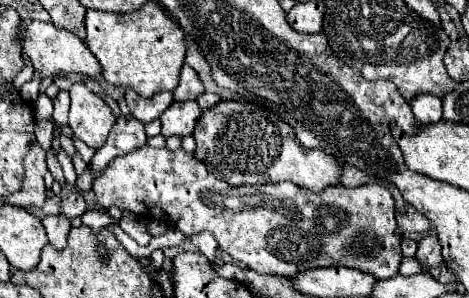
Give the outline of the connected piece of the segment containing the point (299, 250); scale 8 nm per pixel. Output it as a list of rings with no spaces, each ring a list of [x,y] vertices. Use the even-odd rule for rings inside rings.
[[[143,146],[143,148],[137,148],[137,152],[131,152],[131,154],[125,154],[125,156],[119,156],[115,158],[107,168],[105,172],[93,182],[93,192],[97,196],[97,202],[103,206],[103,208],[111,208],[111,206],[117,206],[121,210],[129,210],[133,212],[135,216],[143,218],[143,220],[149,220],[149,218],[165,218],[161,222],[167,222],[175,228],[179,228],[181,232],[185,232],[187,236],[193,236],[201,230],[207,230],[215,236],[219,248],[223,252],[227,252],[229,256],[233,256],[235,262],[241,262],[243,266],[259,272],[259,274],[277,274],[277,276],[295,276],[297,272],[301,270],[309,270],[309,268],[325,268],[325,266],[347,266],[347,268],[355,268],[355,270],[361,270],[361,272],[369,272],[373,276],[377,276],[379,280],[385,280],[385,278],[391,278],[399,272],[399,262],[401,262],[401,236],[397,232],[397,224],[395,224],[395,214],[393,214],[393,206],[395,206],[395,200],[391,196],[391,190],[383,184],[377,184],[377,182],[371,182],[371,184],[365,184],[365,186],[357,186],[357,188],[345,188],[341,184],[337,186],[329,186],[325,188],[323,192],[311,192],[307,188],[301,188],[293,182],[277,182],[277,184],[261,184],[261,186],[229,186],[225,180],[221,178],[215,178],[207,168],[205,164],[201,164],[199,160],[195,160],[193,154],[187,154],[183,148],[179,150],[167,150],[167,148],[151,148],[151,146]]]

